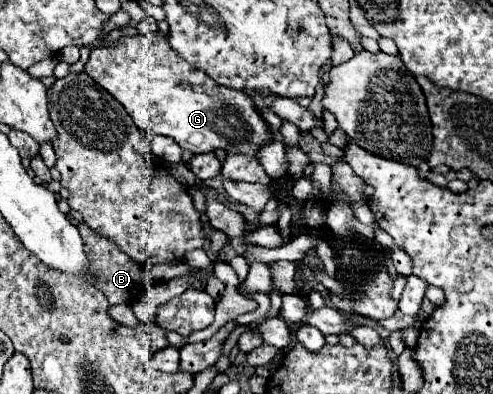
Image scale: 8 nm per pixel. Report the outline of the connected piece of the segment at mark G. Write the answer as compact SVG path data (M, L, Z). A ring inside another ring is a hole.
M135 35L121 37L111 47L97 47L91 51L91 57L85 65L85 73L95 79L103 89L107 89L133 117L137 127L171 137L179 143L181 149L191 153L215 153L217 149L225 153L245 153L257 157L261 147L273 141L273 131L269 123L257 111L253 97L245 91L221 87L209 79L203 71L197 71L193 65L185 63L167 43L167 39L153 39L153 35Z

